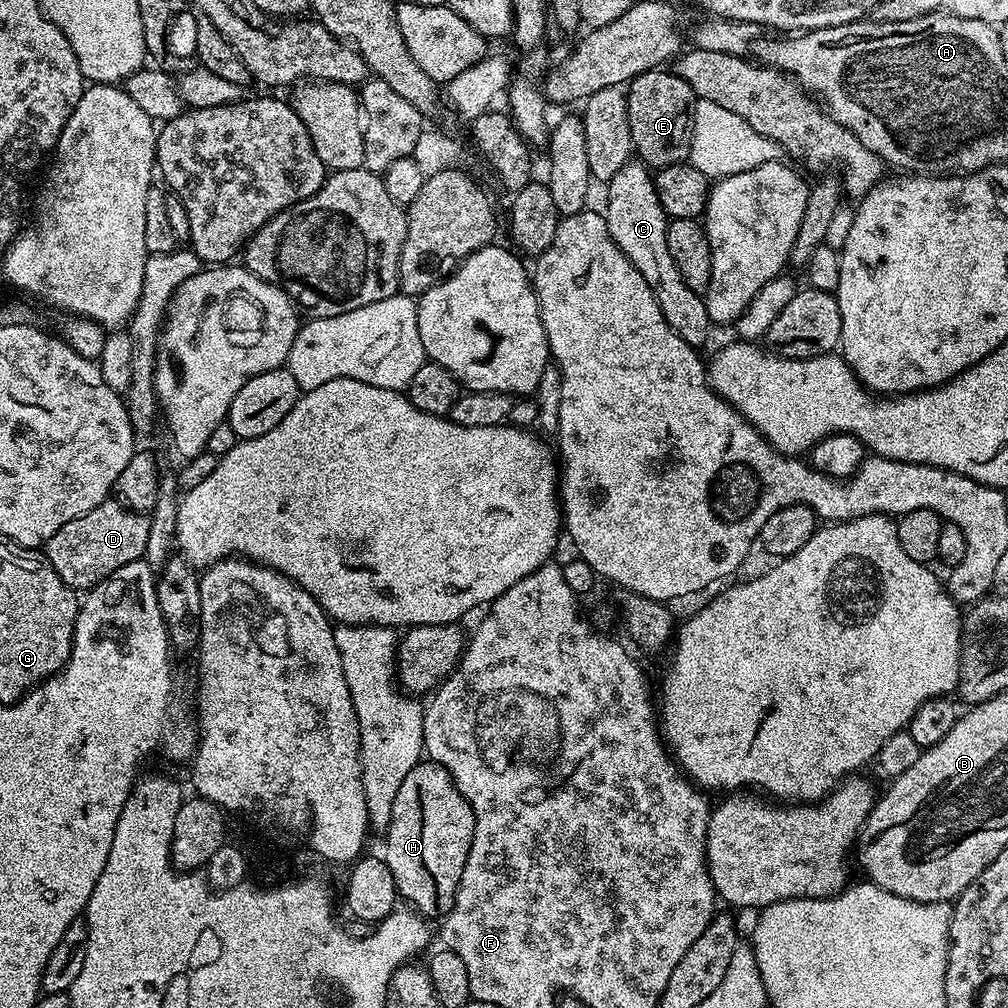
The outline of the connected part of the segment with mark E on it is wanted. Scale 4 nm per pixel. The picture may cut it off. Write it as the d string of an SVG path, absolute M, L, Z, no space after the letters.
M653 70L635 76L627 85L626 95L635 155L652 170L685 163L692 155L692 110L697 101L694 90L675 71Z

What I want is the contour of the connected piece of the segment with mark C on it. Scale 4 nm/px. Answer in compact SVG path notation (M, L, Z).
M629 162L606 182L608 188L608 205L602 208L602 215L608 221L610 238L634 262L634 270L646 278L646 286L654 290L654 298L658 298L658 306L662 310L662 318L687 344L701 346L708 340L708 331L714 328L710 314L706 314L704 297L701 293L690 290L686 282L682 282L682 274L674 266L674 258L670 258L670 250L666 246L666 230L670 217L664 213L662 202L656 193L656 181L653 173L643 163Z

